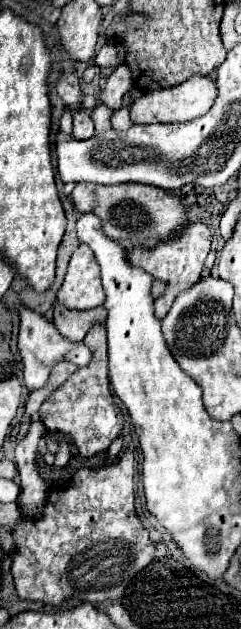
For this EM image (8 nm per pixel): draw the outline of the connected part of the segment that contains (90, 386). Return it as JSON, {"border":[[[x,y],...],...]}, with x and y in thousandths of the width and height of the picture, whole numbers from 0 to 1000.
{"border":[[[386,515],[353,531],[344,547],[378,556],[378,576],[344,585],[320,585],[286,604],[245,614],[162,649],[170,671],[212,687],[261,687],[328,715],[336,725],[386,725],[452,712],[452,706],[494,693],[510,680],[502,652],[477,645],[452,601],[444,601],[444,541],[436,518]]]}

